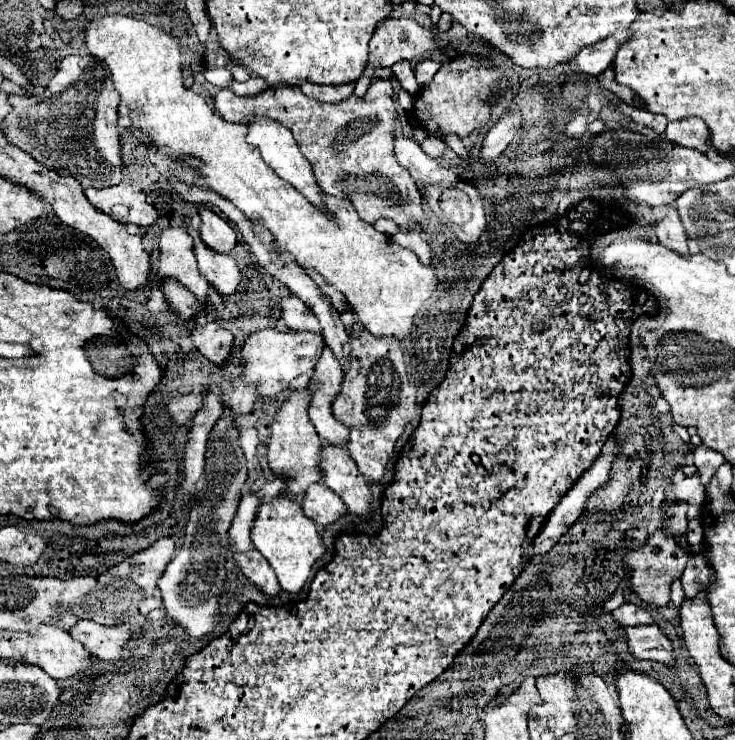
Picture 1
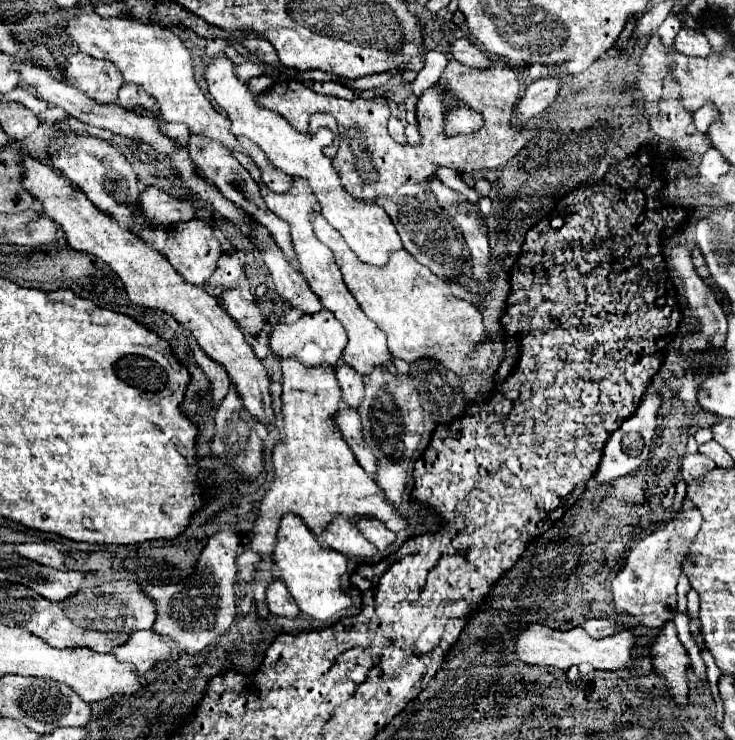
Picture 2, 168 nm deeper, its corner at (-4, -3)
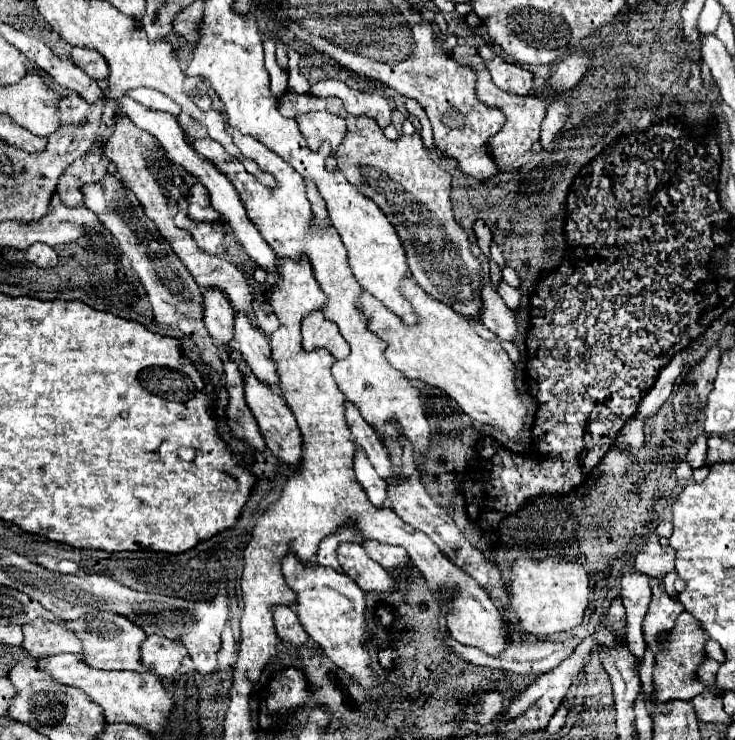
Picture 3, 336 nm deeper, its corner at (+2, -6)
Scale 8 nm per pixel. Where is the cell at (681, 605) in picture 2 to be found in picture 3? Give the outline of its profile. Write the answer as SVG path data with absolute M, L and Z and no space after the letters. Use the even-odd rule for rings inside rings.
M684 611L668 633L668 643L660 647L656 653L656 663L654 663L654 699L658 705L664 705L668 701L680 699L680 701L692 701L696 695L700 695L706 687L698 679L698 667L706 659L706 633L702 633L702 627L698 625L698 619L692 617L688 611Z

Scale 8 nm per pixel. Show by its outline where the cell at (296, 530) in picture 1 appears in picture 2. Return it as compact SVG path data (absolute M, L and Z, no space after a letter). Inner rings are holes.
M296 514L282 516L276 546L272 552L272 562L278 566L280 576L288 586L288 592L296 600L298 608L310 614L312 618L324 622L338 610L352 606L352 600L346 596L340 584L340 576L346 572L346 556L336 550L324 548L312 534L312 530L308 530L308 526L302 522L300 516Z

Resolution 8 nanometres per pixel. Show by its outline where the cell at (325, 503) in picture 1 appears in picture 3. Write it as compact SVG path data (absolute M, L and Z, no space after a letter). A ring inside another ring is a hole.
M342 543L338 547L338 561L348 577L352 577L362 591L388 593L394 591L394 579L366 555L364 547L358 543Z

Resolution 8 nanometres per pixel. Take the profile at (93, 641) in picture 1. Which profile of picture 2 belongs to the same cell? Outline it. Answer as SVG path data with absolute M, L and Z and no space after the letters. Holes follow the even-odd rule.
M138 630L130 634L128 642L116 646L116 650L110 654L120 658L120 662L132 664L136 674L144 674L156 662L170 658L170 652L172 650L160 640L154 630Z

